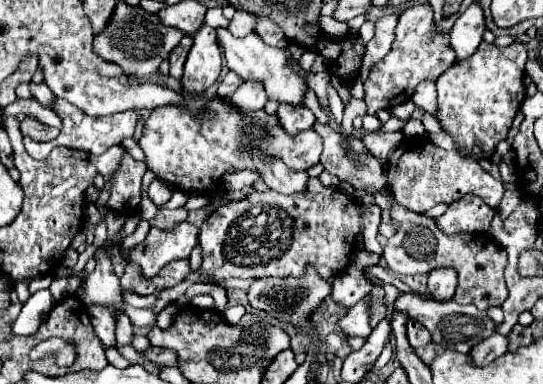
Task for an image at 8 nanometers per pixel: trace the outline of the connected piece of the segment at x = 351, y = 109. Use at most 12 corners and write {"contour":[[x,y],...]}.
{"contour":[[350,97],[344,107],[342,129],[350,135],[352,121],[366,115],[364,99]]}

